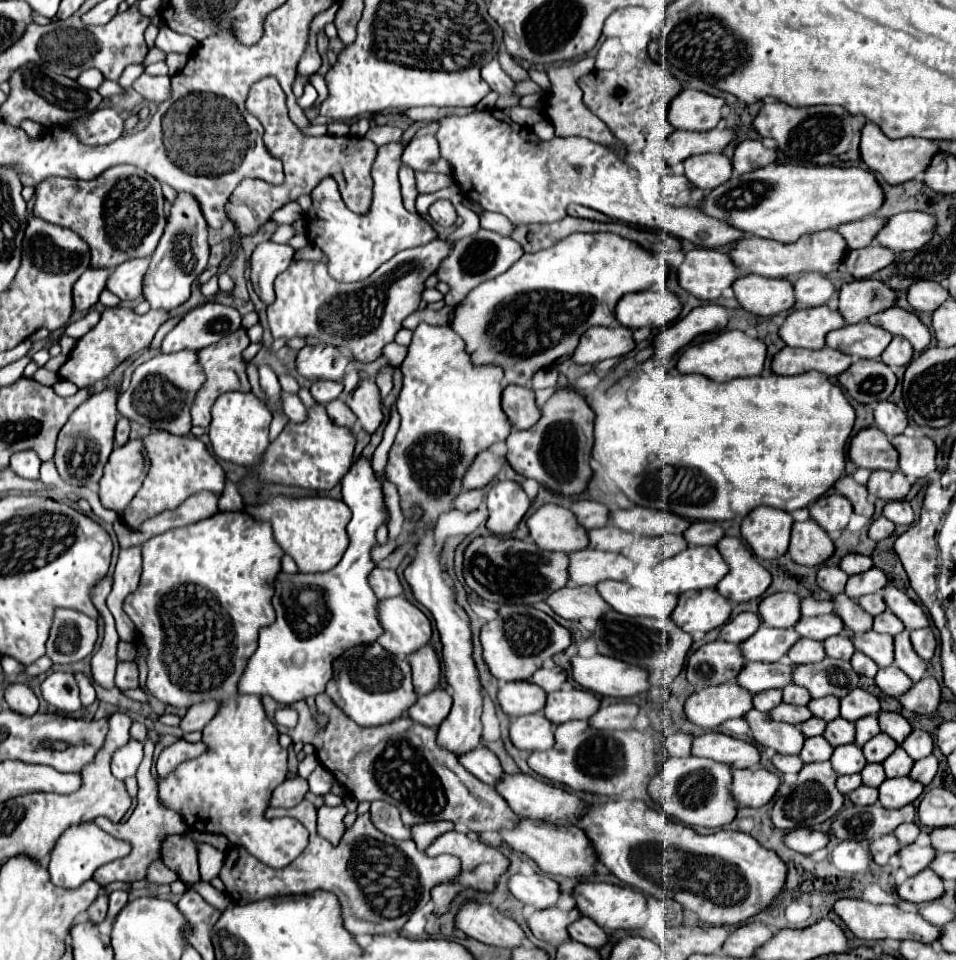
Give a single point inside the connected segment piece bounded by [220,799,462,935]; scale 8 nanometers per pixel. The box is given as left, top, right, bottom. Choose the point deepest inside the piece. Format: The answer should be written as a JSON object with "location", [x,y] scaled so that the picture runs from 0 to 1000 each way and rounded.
{"location":[397,918]}

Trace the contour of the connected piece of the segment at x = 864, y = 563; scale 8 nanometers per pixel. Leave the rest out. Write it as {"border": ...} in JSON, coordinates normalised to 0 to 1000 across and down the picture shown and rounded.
{"border":[[[889,576],[879,584],[879,593],[887,599],[895,599],[895,597],[904,597],[908,593],[912,593],[914,584],[908,578],[897,578],[897,576]]]}

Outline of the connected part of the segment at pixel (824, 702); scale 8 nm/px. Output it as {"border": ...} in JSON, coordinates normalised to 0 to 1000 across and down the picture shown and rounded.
{"border":[[[877,726],[849,728],[845,739],[851,743],[851,747],[858,747],[862,751],[870,751],[870,749],[879,747],[879,728]]]}

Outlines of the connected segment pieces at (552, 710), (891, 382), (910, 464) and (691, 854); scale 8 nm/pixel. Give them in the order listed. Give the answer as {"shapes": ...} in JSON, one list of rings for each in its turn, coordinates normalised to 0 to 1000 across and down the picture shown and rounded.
{"shapes":[[[[590,716],[586,720],[573,722],[573,730],[569,736],[569,745],[579,755],[588,755],[592,751],[615,751],[619,743],[623,743],[628,736],[628,728],[613,720],[613,718],[600,718]]],[[[897,374],[877,391],[877,397],[891,416],[912,422],[927,418],[937,403],[937,391],[921,374]]],[[[937,453],[933,464],[941,472],[941,491],[948,497],[962,499],[979,489],[979,464],[975,457]]],[[[636,834],[634,839],[621,839],[621,841],[615,841],[615,847],[609,851],[607,857],[603,857],[607,864],[613,866],[613,870],[617,872],[617,876],[621,878],[621,884],[628,893],[628,897],[638,905],[638,909],[642,909],[651,920],[657,920],[659,924],[672,928],[672,930],[678,930],[678,932],[684,932],[688,936],[705,936],[709,941],[713,941],[718,947],[722,949],[728,949],[734,959],[738,959],[741,964],[770,964],[774,959],[780,959],[789,953],[793,953],[795,949],[799,949],[801,945],[808,943],[808,939],[816,932],[816,928],[820,926],[820,920],[822,920],[822,911],[824,911],[824,903],[822,899],[808,886],[808,884],[801,884],[797,880],[793,880],[793,876],[789,876],[789,872],[780,870],[780,868],[774,868],[774,866],[751,866],[747,870],[730,870],[726,864],[713,859],[713,857],[705,857],[701,855],[697,849],[688,847],[688,845],[682,845],[678,843],[672,834]]]]}

